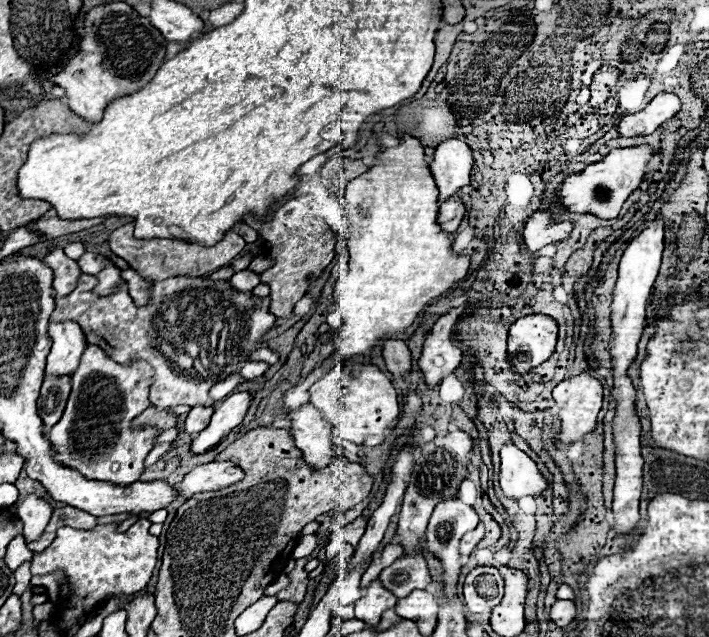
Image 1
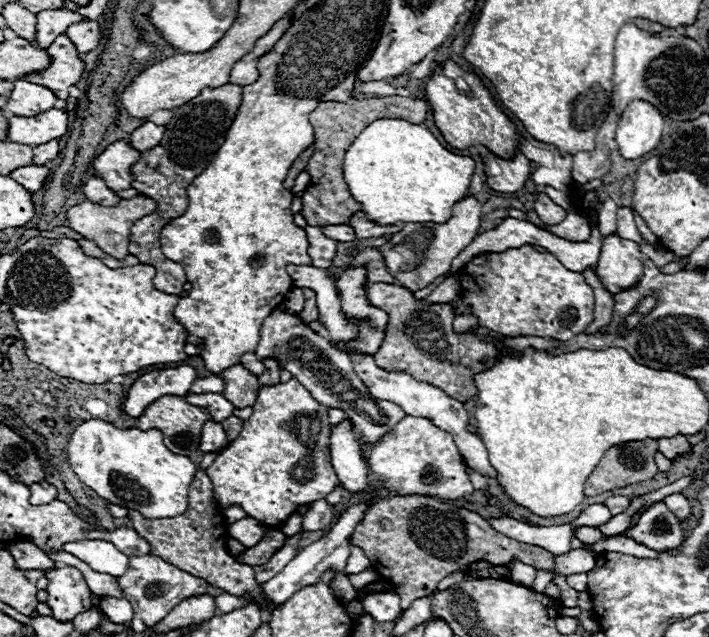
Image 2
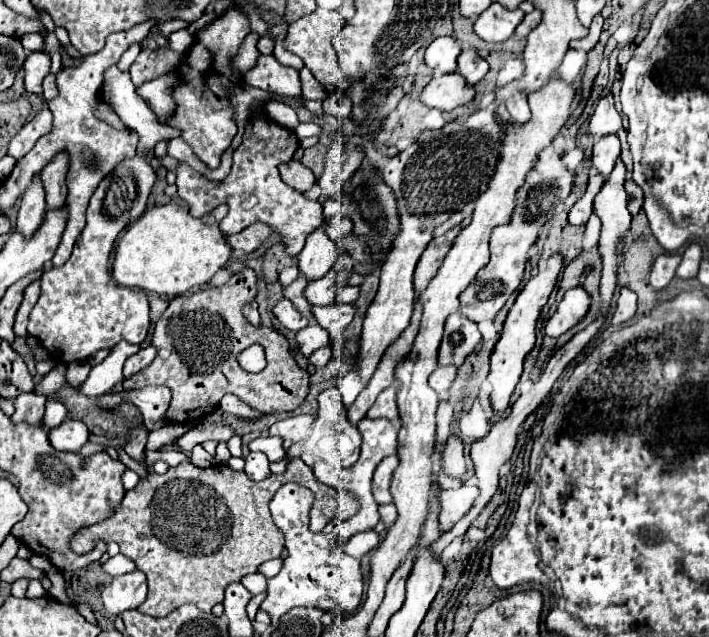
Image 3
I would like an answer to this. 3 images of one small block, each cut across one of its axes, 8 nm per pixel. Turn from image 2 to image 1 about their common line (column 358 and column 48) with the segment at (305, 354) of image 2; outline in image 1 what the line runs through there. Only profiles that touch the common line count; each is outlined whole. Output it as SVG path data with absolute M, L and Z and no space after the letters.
M50 376L42 384L42 392L38 398L38 416L42 418L44 430L48 432L66 408L66 400L70 394L70 376Z

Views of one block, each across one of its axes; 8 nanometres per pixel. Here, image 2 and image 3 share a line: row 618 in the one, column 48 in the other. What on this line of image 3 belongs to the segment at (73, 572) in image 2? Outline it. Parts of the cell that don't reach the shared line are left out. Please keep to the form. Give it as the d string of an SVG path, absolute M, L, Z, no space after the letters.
M30 52L24 62L24 88L28 94L42 94L42 80L50 72L50 58L44 52Z

